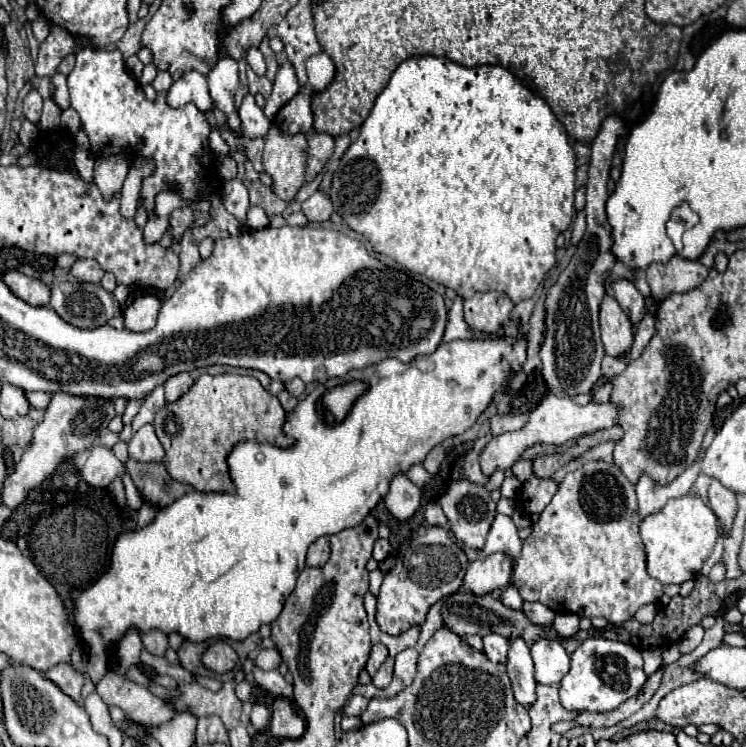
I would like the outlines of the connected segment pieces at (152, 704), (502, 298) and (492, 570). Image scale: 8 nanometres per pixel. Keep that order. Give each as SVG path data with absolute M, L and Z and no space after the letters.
M107 672L99 680L97 694L107 706L119 706L131 720L145 726L167 724L177 714L175 708L157 698L147 686L135 684L127 676L115 672Z
M477 292L465 300L465 322L481 334L495 334L513 310L513 302L501 292Z
M505 552L489 554L485 558L477 558L469 564L463 588L481 596L493 590L505 588L513 574L513 558Z

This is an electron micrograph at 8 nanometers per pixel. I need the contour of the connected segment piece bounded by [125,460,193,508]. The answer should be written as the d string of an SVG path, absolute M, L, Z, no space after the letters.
M127 460L125 466L141 496L157 508L165 508L179 496L193 490L187 484L173 480L163 464L141 464L137 460Z

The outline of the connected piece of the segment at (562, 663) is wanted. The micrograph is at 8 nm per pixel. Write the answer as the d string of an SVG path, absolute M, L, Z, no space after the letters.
M541 638L531 646L535 662L535 680L539 684L559 684L569 672L569 654L557 640Z

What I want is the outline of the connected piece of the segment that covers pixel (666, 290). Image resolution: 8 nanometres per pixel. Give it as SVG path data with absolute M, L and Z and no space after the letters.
M673 256L665 264L651 264L647 274L647 282L657 300L665 300L671 294L683 294L695 286L699 286L709 270L699 260L683 260Z

